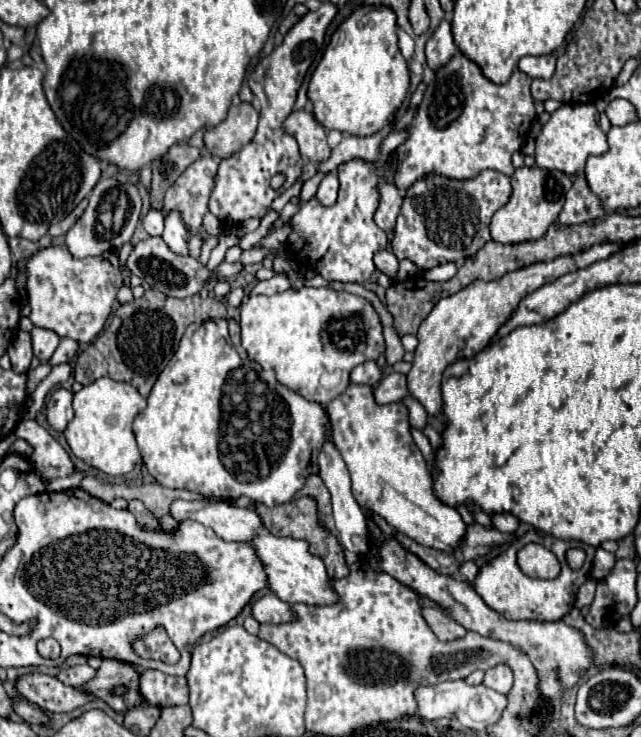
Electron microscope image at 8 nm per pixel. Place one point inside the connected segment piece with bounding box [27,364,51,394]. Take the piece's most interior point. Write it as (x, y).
(35, 376)

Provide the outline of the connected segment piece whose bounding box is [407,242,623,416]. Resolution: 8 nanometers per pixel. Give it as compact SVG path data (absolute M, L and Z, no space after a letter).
M595 244L589 250L583 250L573 256L559 256L549 262L535 262L531 266L519 268L515 272L505 274L503 278L495 282L483 282L477 280L463 288L461 292L441 298L435 308L429 312L429 316L421 322L417 330L417 348L413 356L413 366L407 374L407 388L413 398L417 398L429 416L437 416L441 412L443 400L441 400L441 376L449 364L453 364L459 358L471 360L477 352L485 350L493 334L499 330L499 326L509 318L509 314L517 308L517 304L525 298L525 294L535 292L543 284L553 282L555 278L575 272L579 268L587 268L589 264L609 258L615 254L623 244Z

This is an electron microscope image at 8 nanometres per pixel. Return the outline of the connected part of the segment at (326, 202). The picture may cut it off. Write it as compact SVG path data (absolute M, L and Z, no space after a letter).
M331 172L331 174L327 174L327 176L321 180L315 198L317 198L323 206L333 206L335 200L337 200L337 192L339 192L339 180L337 180L335 172Z

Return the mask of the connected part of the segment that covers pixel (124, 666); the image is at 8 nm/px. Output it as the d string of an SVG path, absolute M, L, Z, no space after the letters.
M105 658L99 668L99 676L81 688L105 700L113 710L129 710L135 704L145 702L139 692L139 672L133 664L121 660Z

